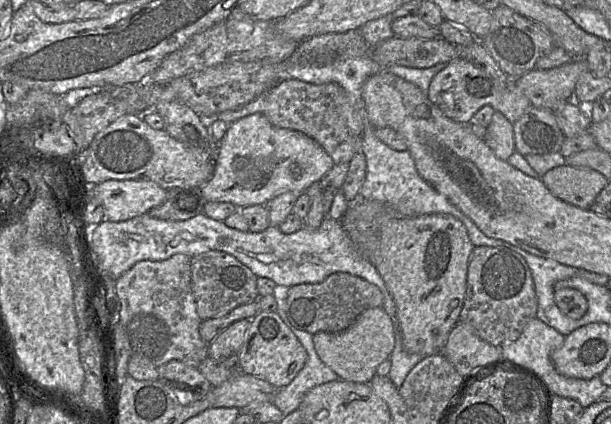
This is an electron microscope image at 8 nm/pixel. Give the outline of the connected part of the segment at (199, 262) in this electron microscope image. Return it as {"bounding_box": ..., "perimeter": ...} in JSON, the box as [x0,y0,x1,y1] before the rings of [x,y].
{"bounding_box":[192,250,257,320],"perimeter":[[[210,250],[192,258],[192,292],[197,313],[202,320],[228,314],[240,305],[257,301],[257,276],[236,257]]]}

